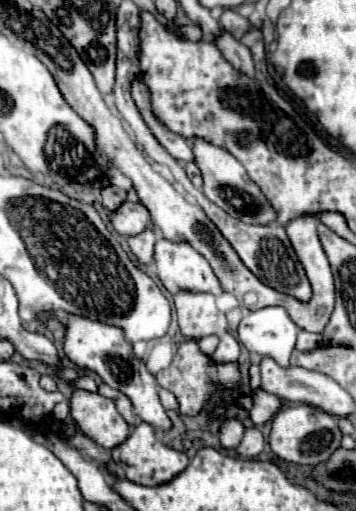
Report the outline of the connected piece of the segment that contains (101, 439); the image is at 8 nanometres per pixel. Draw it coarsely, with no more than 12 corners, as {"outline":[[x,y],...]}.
{"outline":[[73,391],[71,417],[109,451],[133,431],[111,399]]}

